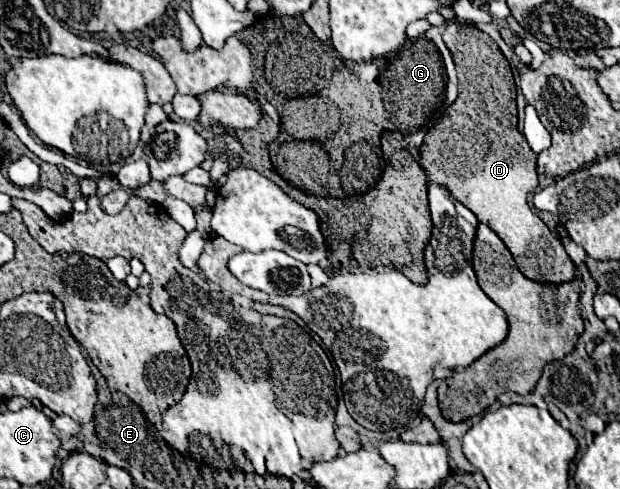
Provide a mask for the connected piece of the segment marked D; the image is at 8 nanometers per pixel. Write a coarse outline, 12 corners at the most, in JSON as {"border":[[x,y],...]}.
{"border":[[442,33],[458,99],[420,165],[538,283],[576,275],[528,207],[536,153],[492,37]]}

